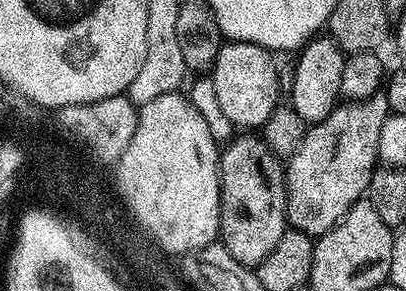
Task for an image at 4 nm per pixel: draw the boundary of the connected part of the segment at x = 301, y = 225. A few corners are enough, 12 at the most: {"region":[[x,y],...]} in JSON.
{"region":[[386,94],[343,101],[285,163],[287,222],[318,237],[367,194]]}

